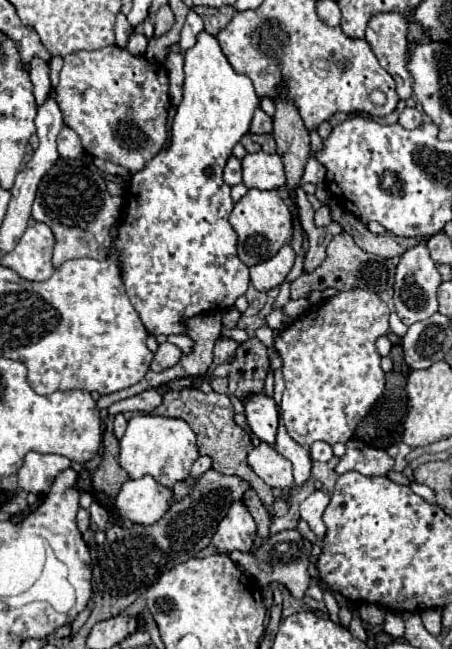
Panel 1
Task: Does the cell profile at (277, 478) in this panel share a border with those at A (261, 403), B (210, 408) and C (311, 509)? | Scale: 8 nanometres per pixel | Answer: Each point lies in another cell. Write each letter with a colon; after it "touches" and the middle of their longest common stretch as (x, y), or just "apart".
A: touches (267, 443)
B: touches (255, 471)
C: apart

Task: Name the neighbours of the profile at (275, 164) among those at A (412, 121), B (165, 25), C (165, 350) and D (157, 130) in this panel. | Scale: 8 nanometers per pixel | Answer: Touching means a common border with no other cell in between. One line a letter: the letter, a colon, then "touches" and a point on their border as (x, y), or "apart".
A: apart
B: apart
C: apart
D: apart

